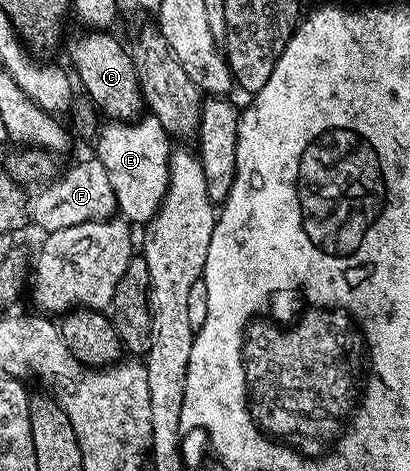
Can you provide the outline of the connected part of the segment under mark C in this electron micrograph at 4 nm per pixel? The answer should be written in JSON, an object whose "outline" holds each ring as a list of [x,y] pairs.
{"outline":[[[85,31],[82,37],[69,49],[69,57],[73,60],[72,72],[77,72],[76,80],[85,87],[85,93],[94,101],[92,104],[98,110],[106,113],[106,118],[112,121],[136,121],[145,109],[145,100],[139,87],[139,75],[135,75],[135,63],[131,63],[131,55],[124,44],[120,45],[109,31]]]}

